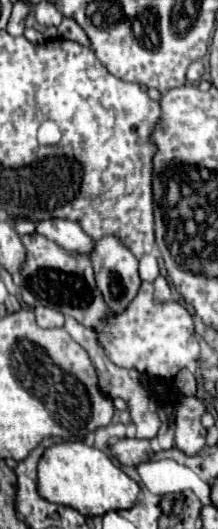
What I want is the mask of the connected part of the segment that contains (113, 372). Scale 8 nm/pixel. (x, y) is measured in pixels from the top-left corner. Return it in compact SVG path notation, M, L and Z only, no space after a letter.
M72 317L66 319L66 325L64 325L64 327L66 327L66 331L70 333L70 337L90 355L90 361L92 361L96 373L98 373L98 379L100 379L100 389L102 389L108 397L112 397L112 399L120 397L120 399L124 399L124 401L128 403L128 411L130 411L132 423L136 425L136 437L138 437L138 439L152 439L152 437L156 437L156 433L158 433L158 429L160 429L160 417L156 415L156 401L154 401L154 397L152 397L148 379L142 377L142 373L138 373L136 369L124 369L124 367L114 365L114 363L106 357L104 347L98 343L98 333L96 333L94 329L80 325L80 323L78 323L76 319L72 319Z

